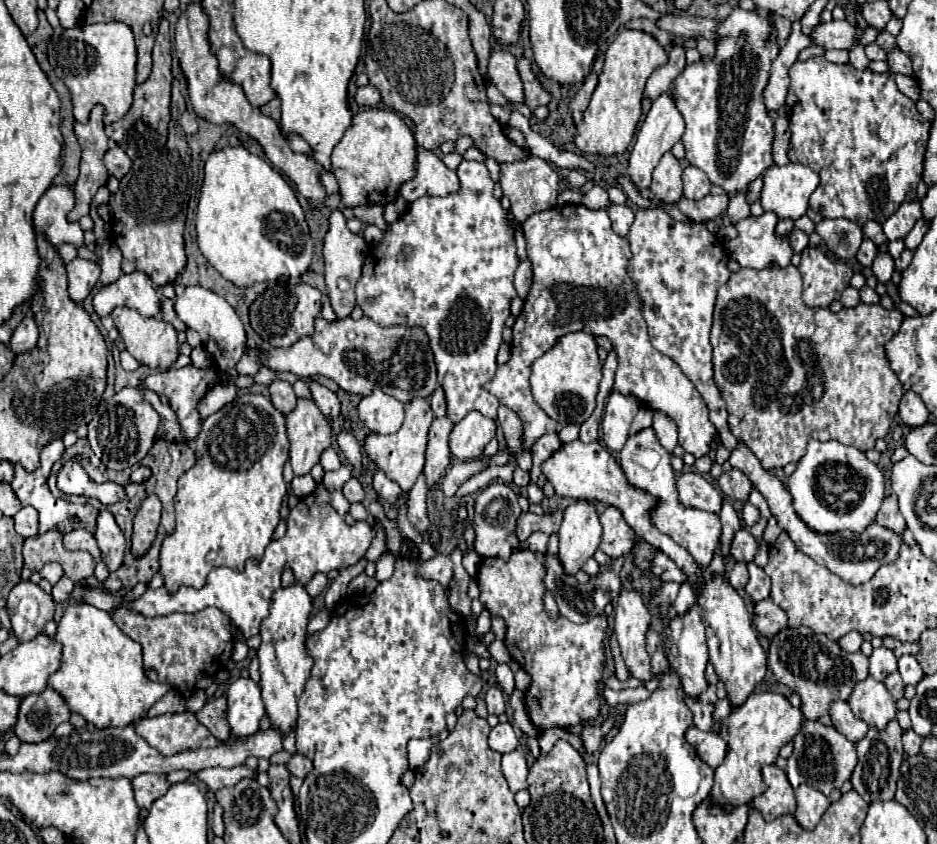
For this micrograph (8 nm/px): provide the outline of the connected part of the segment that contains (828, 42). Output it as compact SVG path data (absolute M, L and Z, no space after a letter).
M832 20L830 24L818 24L816 30L812 32L812 40L830 50L830 48L840 48L840 50L852 50L854 46L860 44L862 40L862 30L848 20Z

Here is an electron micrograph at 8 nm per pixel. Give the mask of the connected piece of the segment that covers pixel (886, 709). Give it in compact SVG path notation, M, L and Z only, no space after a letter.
M872 676L866 680L860 680L850 698L848 704L856 718L864 720L868 726L874 728L886 728L886 724L896 718L896 702L886 690L886 686Z

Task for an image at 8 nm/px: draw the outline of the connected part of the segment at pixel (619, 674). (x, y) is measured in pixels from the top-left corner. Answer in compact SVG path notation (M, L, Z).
M612 634L612 638L610 638L610 644L612 644L614 662L616 662L616 678L618 678L620 682L626 682L630 674L628 674L628 670L626 670L626 666L624 666L624 660L622 660L622 656L620 656L620 650L618 650L618 644L616 644L616 638L614 638L614 634Z

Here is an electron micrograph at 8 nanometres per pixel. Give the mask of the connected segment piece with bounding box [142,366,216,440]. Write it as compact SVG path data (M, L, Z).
M186 366L186 368L168 368L164 372L152 372L150 376L146 376L142 380L142 386L146 390L152 390L156 394L164 394L170 402L170 406L174 408L174 412L178 414L178 420L180 420L180 426L184 430L184 436L188 440L194 440L200 432L200 416L196 412L196 402L212 388L216 380L216 372L212 372L210 368L208 370L198 370L194 366Z

